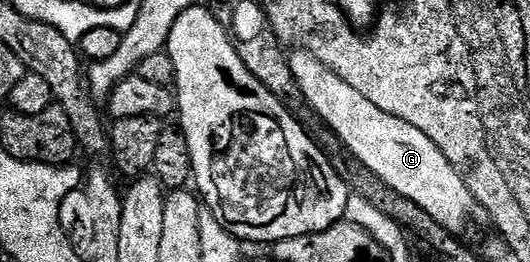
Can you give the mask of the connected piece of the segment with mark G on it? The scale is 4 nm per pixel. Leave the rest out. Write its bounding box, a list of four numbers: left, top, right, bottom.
[288,48,478,232]

